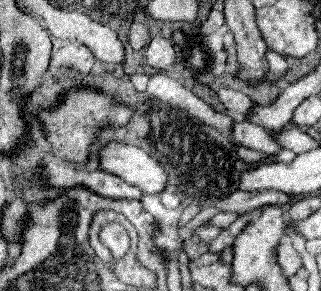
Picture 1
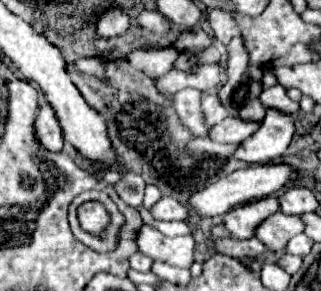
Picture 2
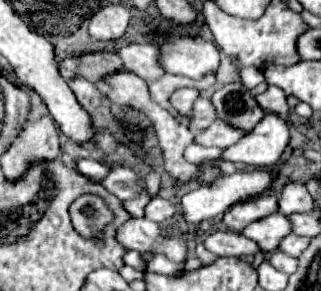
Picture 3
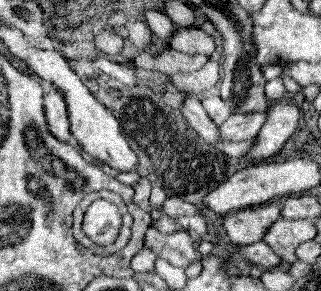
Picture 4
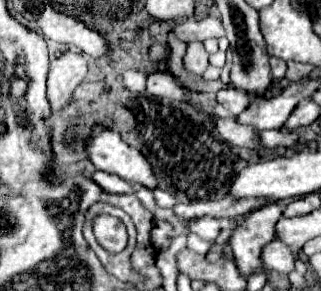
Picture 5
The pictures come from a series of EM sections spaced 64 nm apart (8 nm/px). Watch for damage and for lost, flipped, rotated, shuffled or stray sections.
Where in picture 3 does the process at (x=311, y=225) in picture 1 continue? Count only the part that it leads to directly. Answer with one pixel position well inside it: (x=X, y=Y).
(x=267, y=232)

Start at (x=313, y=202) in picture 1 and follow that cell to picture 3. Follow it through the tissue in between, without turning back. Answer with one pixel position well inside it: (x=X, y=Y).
(x=295, y=199)

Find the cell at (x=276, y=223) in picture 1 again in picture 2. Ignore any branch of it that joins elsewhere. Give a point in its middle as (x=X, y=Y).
(x=241, y=221)

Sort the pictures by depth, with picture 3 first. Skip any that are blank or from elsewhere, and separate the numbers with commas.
3, 2, 4, 5, 1

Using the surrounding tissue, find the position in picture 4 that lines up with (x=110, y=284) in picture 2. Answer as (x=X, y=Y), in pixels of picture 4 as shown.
(x=107, y=283)

